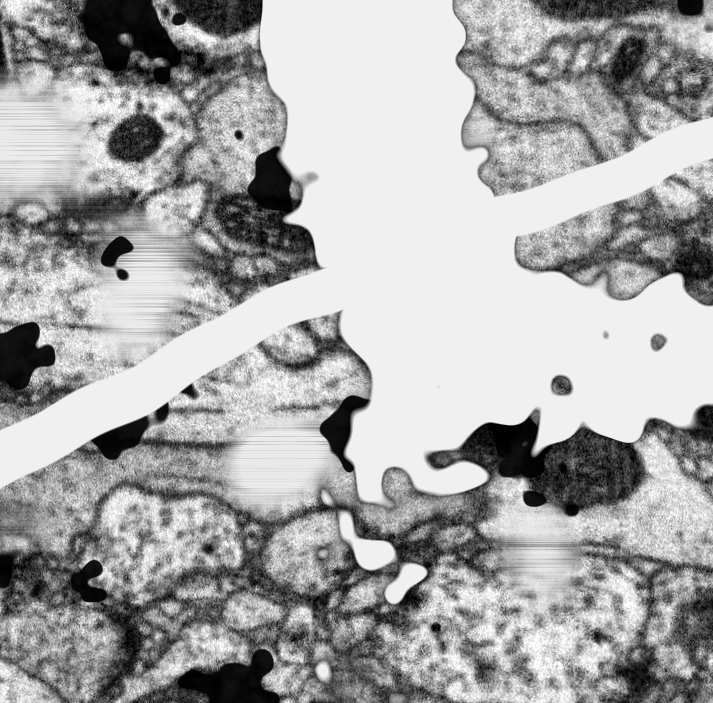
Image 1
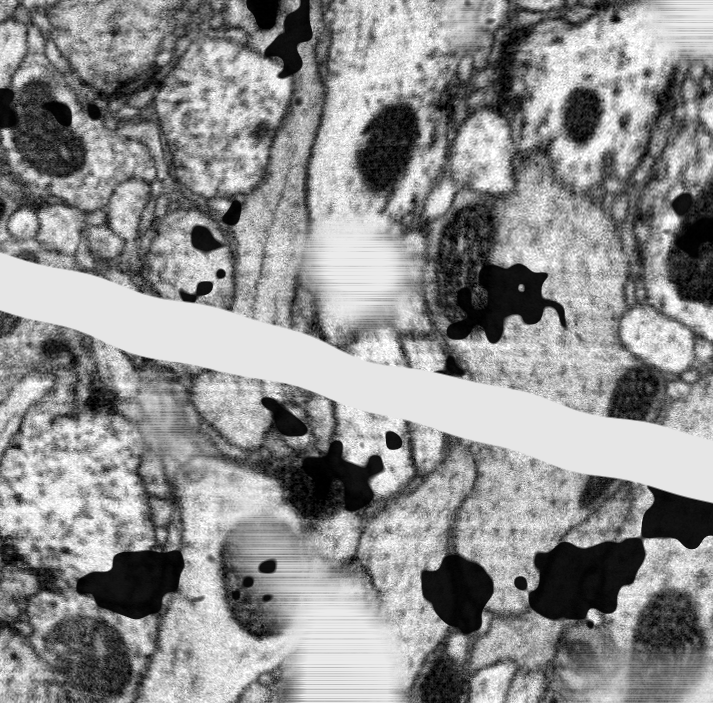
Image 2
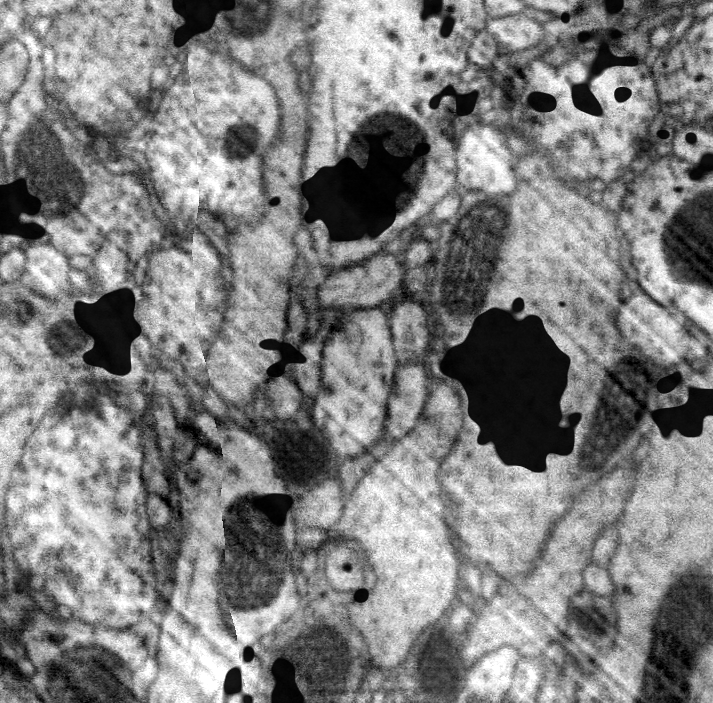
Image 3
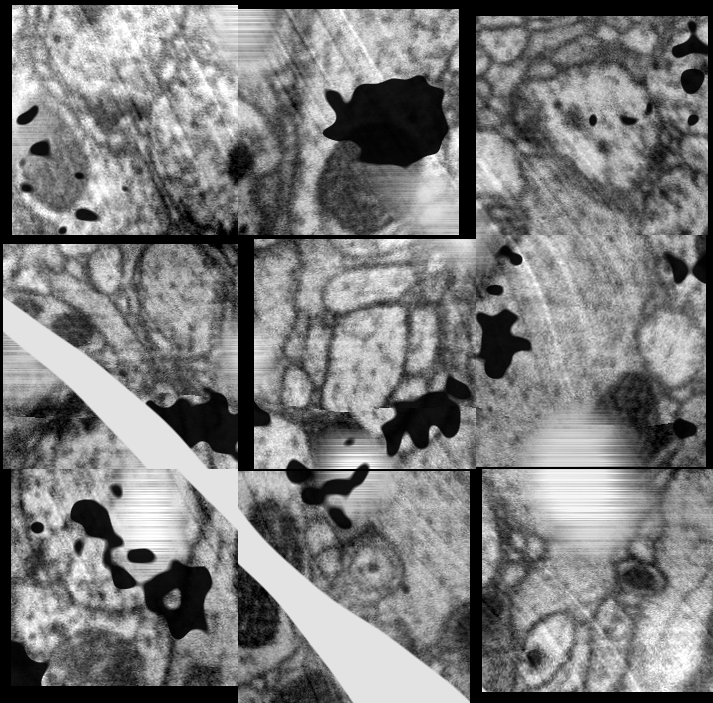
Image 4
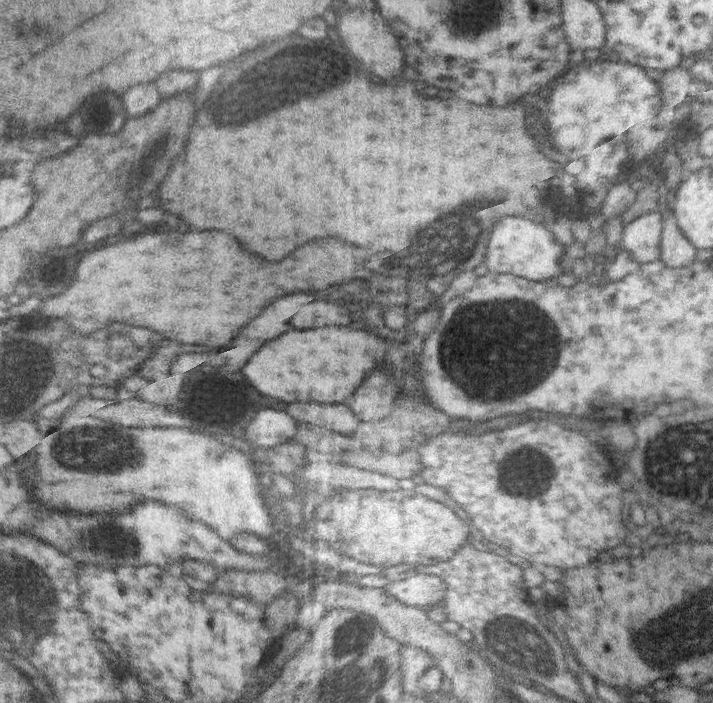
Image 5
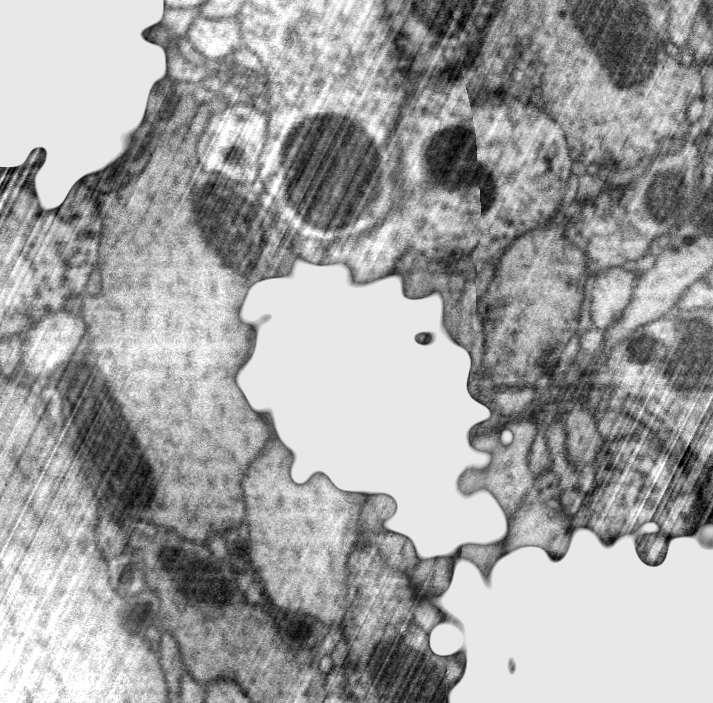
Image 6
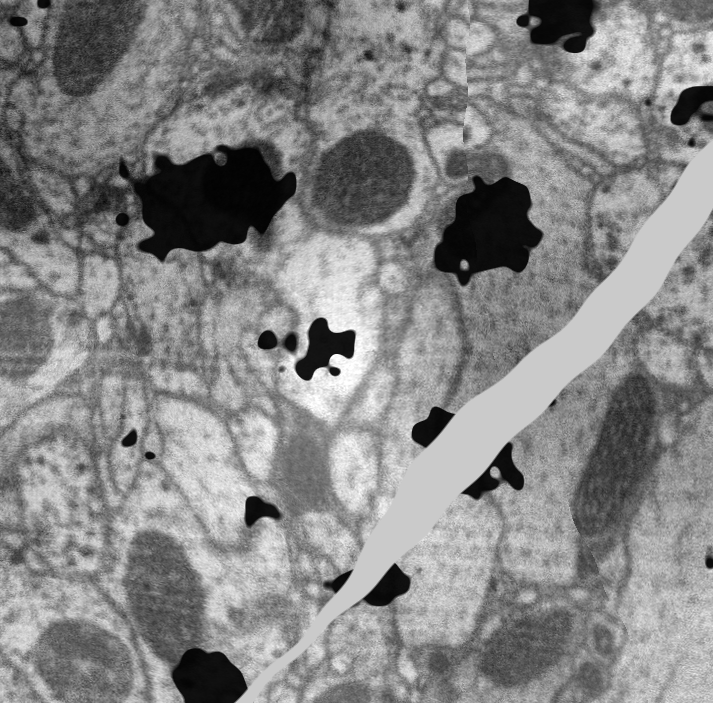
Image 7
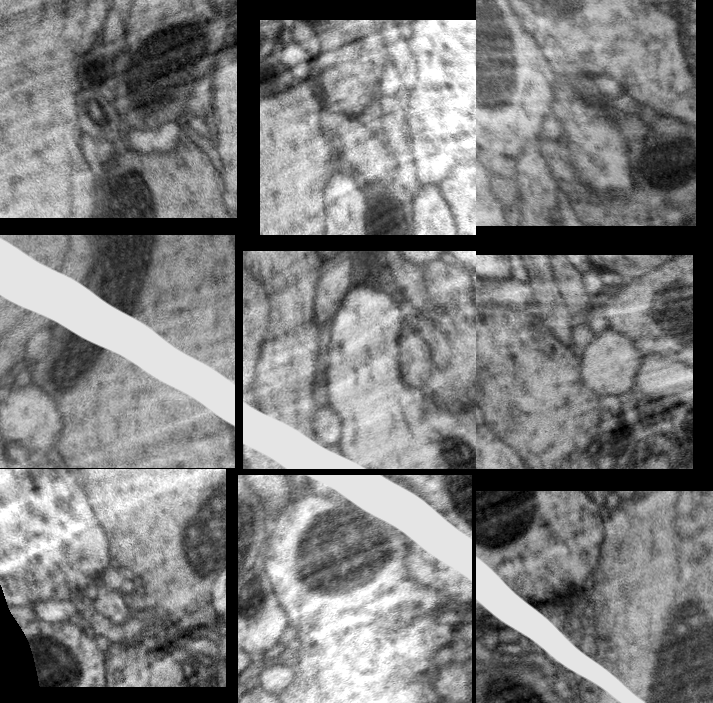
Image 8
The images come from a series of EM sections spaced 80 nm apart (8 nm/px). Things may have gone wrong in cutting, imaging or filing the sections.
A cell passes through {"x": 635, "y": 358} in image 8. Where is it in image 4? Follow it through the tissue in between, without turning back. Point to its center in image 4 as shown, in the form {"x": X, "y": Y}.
{"x": 105, "y": 270}

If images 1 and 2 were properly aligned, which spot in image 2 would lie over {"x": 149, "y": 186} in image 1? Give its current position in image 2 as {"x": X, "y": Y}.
{"x": 517, "y": 129}

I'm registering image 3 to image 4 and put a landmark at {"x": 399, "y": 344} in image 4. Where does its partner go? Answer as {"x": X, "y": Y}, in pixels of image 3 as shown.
{"x": 388, "y": 350}

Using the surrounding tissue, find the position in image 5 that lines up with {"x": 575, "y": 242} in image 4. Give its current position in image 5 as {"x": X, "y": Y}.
{"x": 459, "y": 157}

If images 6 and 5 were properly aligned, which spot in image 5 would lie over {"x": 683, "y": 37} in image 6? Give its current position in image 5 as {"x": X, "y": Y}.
{"x": 674, "y": 700}

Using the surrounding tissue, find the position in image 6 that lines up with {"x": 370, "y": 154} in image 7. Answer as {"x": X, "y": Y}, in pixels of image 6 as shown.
{"x": 326, "y": 145}

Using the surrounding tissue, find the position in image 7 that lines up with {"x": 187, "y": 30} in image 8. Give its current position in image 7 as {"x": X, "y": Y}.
{"x": 488, "y": 680}

